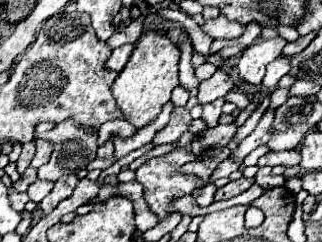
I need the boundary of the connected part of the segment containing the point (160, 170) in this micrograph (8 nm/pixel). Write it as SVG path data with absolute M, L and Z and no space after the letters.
M190 144L184 146L184 148L174 148L170 150L168 154L164 156L158 156L158 158L152 158L148 160L146 164L142 164L138 170L136 170L136 182L140 182L144 186L144 200L148 204L148 208L158 216L158 220L166 220L172 212L176 212L172 208L172 204L186 196L186 194L192 194L196 188L202 188L206 182L200 180L196 174L184 174L180 168L186 164L186 162L192 162L196 160L198 156L192 154L192 148Z

